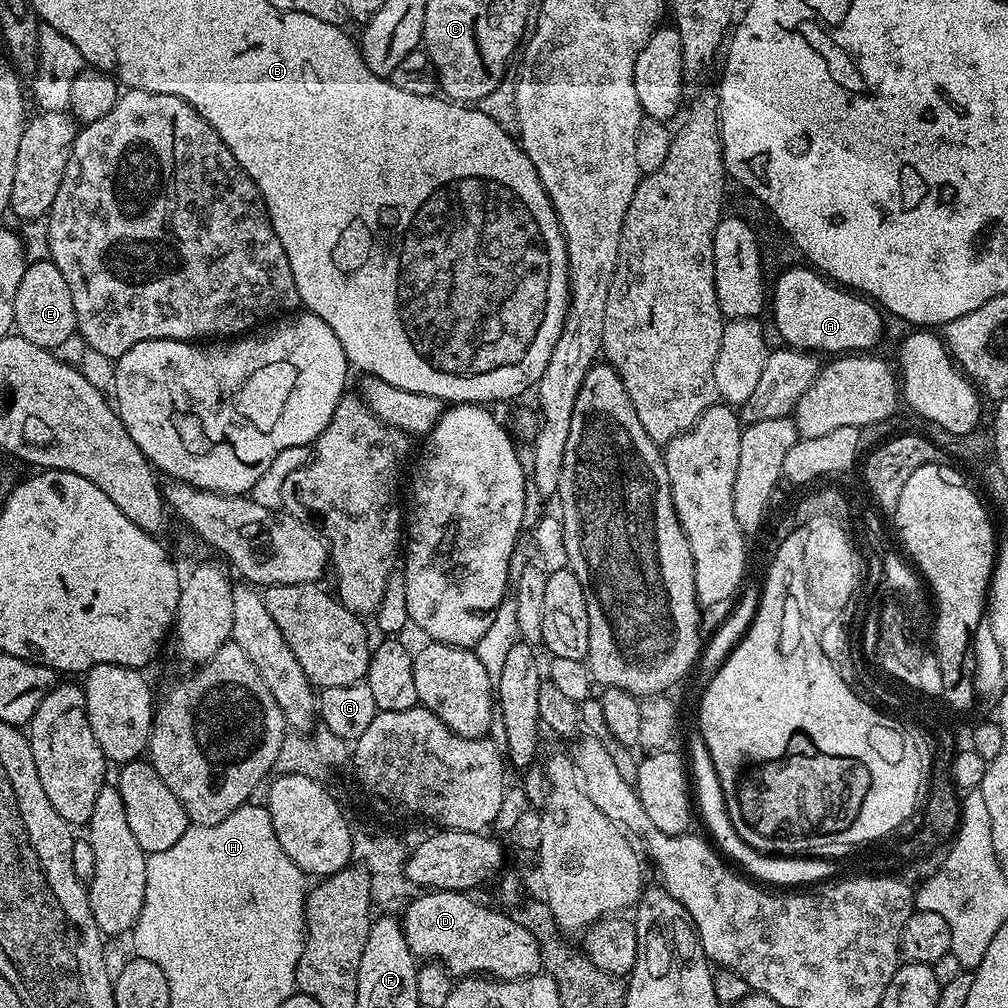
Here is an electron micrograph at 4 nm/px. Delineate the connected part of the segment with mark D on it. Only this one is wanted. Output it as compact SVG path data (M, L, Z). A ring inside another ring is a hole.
M425 891L417 895L407 905L408 908L402 915L404 925L404 937L408 943L408 949L421 961L436 961L444 965L453 977L472 978L477 974L483 974L488 978L498 980L527 980L535 976L542 968L542 954L540 943L522 926L522 922L515 915L507 916L496 908L487 908L475 900L475 895L467 892L437 892Z

